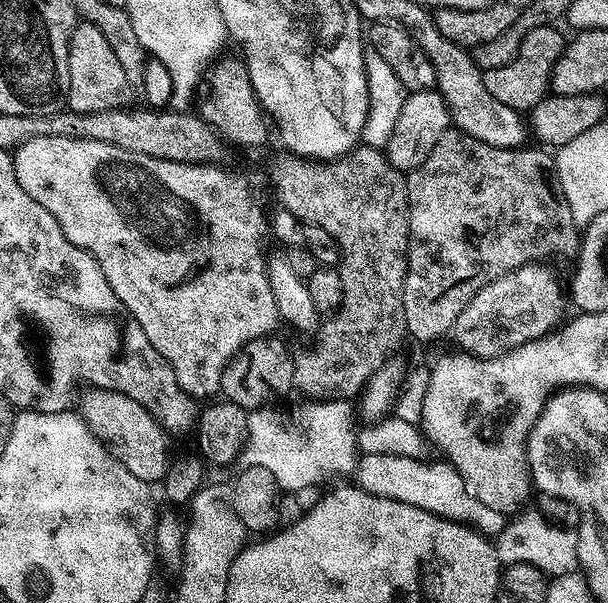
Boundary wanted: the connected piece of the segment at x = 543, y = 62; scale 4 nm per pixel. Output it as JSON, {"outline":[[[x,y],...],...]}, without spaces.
{"outline":[[[548,24],[547,26],[535,26],[527,38],[519,46],[515,58],[507,62],[507,66],[498,66],[496,70],[487,70],[485,73],[485,85],[491,94],[503,106],[511,106],[511,110],[525,114],[534,108],[540,100],[544,100],[549,92],[549,79],[553,73],[555,62],[563,54],[567,43],[567,36],[560,32],[560,27]]]}

